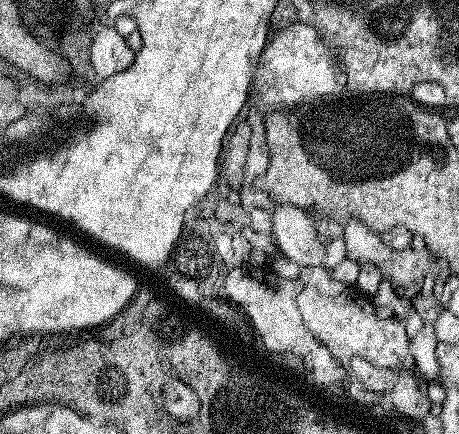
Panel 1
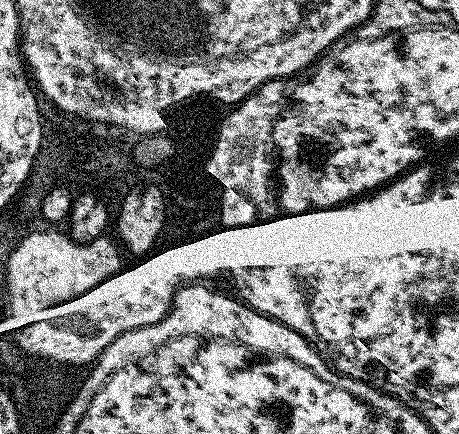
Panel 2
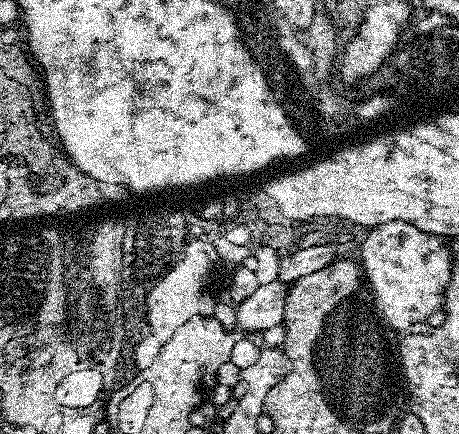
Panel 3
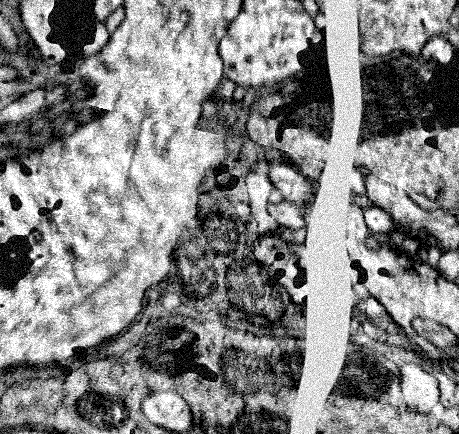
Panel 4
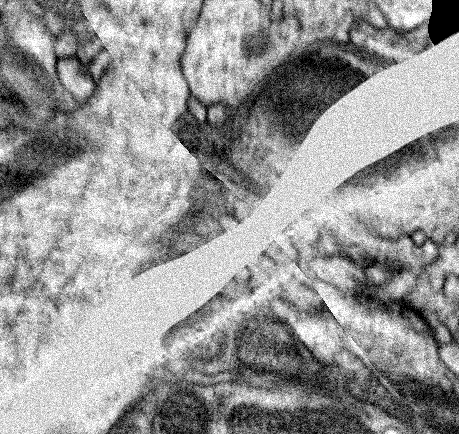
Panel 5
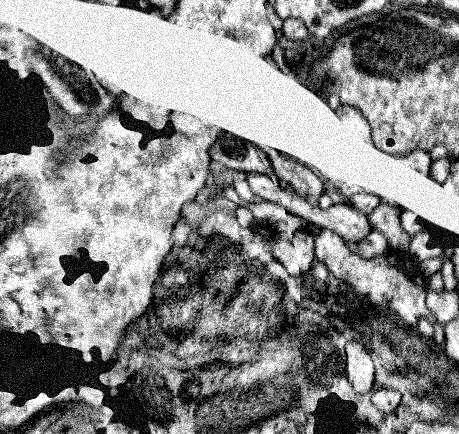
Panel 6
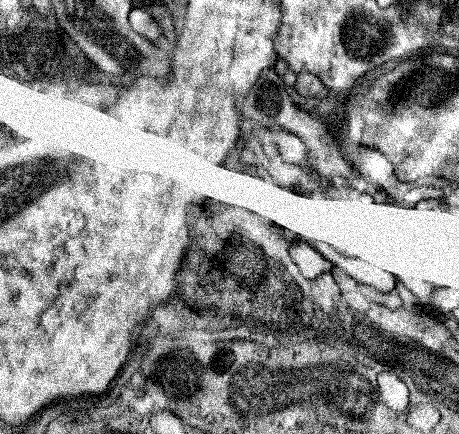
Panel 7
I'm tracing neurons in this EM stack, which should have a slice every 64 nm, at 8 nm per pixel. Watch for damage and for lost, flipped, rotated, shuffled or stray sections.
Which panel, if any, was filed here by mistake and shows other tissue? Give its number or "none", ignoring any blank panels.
2

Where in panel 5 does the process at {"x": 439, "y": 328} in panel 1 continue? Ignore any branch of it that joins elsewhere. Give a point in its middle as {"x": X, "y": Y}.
{"x": 450, "y": 314}

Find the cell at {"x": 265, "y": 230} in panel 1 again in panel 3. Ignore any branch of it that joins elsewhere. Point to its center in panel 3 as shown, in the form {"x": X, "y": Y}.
{"x": 268, "y": 262}

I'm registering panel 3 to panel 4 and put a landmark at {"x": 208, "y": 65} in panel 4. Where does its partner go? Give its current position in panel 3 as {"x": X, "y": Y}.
{"x": 374, "y": 207}

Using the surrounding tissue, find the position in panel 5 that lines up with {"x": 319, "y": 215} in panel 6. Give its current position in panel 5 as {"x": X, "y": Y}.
{"x": 312, "y": 265}

